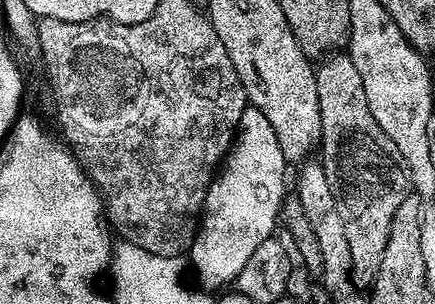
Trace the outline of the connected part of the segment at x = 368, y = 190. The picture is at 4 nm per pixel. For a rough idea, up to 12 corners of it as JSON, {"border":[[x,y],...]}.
{"border":[[359,67],[315,69],[319,160],[354,286],[380,269],[413,184]]}

